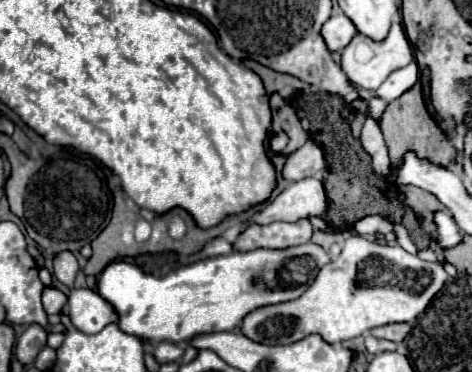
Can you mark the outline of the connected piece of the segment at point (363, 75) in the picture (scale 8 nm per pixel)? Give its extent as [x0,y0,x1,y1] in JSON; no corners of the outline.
[341,21,413,91]

